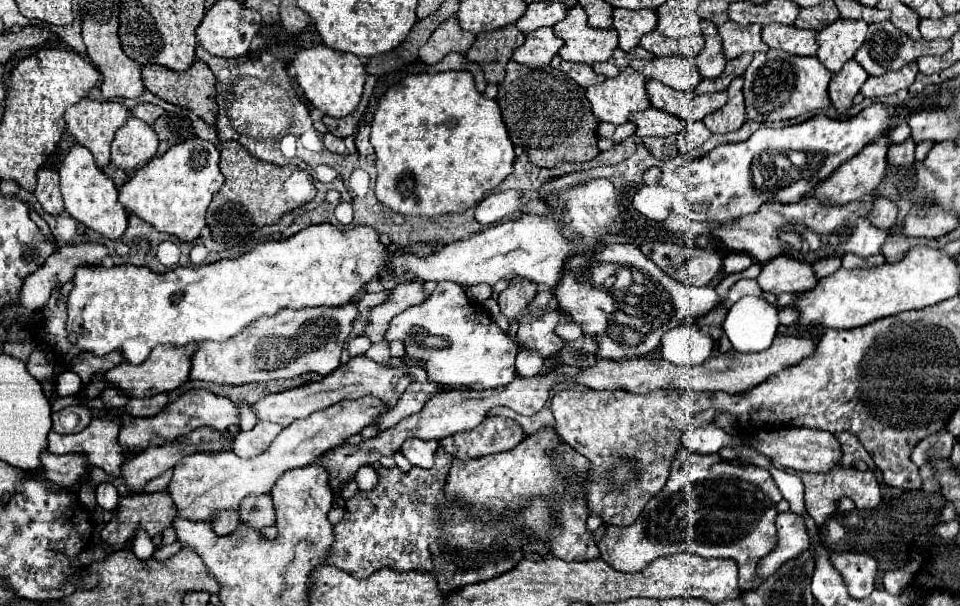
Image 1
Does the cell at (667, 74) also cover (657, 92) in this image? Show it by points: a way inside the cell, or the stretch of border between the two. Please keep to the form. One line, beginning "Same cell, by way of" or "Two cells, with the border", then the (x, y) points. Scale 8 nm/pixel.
Two cells, with the border (647, 81), (653, 80), (662, 82), (662, 84), (670, 86), (670, 88), (675, 88), (676, 90), (686, 92), (696, 91)

